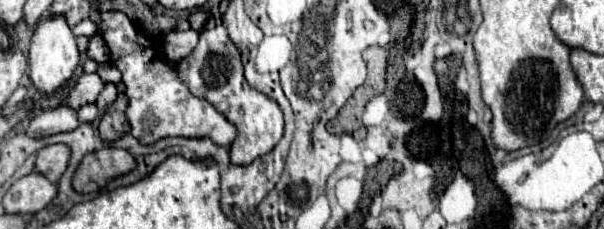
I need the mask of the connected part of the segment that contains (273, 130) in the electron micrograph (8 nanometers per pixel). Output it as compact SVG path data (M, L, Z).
M219 23L213 29L203 29L197 47L177 63L179 77L187 83L189 91L215 105L237 127L237 137L229 147L231 163L249 165L257 157L269 153L283 135L281 107L265 93L253 89L243 77L243 63L237 47L229 41L227 29Z

